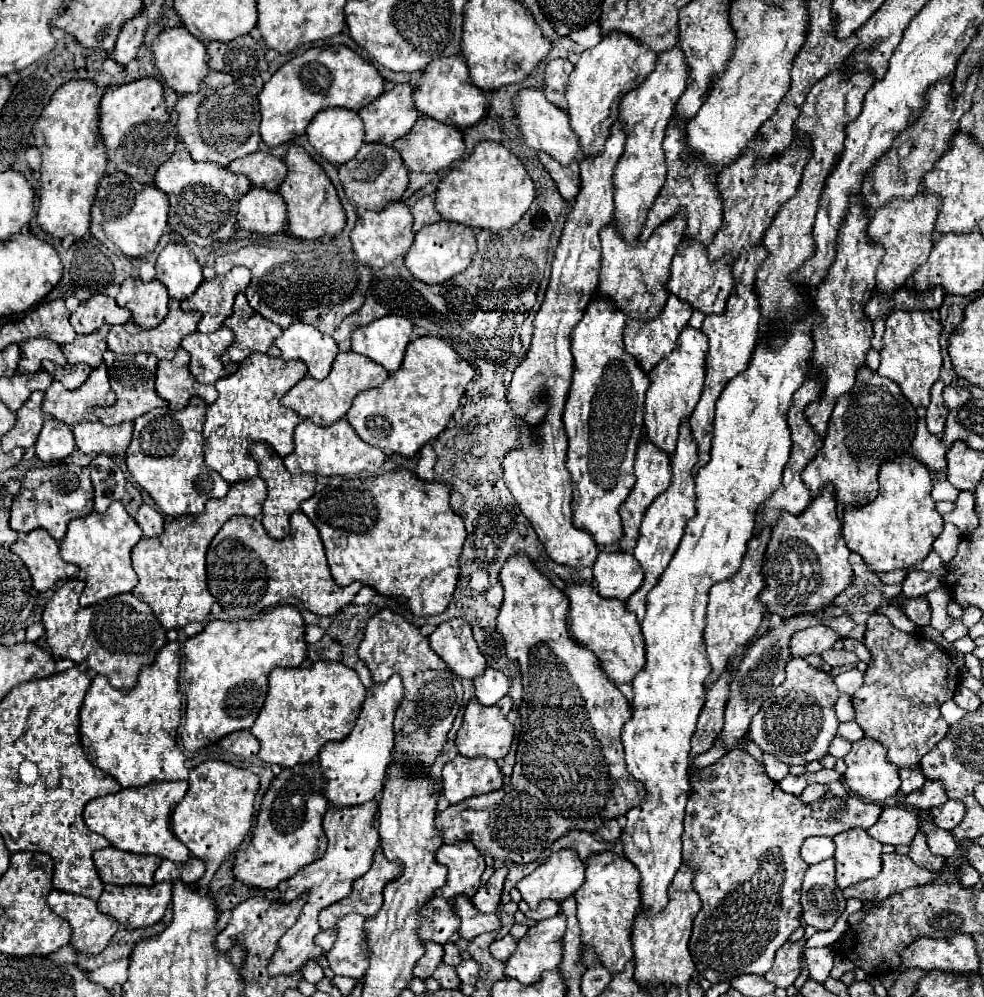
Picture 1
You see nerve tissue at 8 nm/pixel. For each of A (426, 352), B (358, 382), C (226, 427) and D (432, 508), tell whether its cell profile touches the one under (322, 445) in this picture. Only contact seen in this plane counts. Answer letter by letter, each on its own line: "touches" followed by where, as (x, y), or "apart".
A: touches (362, 439)
B: touches (321, 425)
C: touches (293, 439)
D: touches (354, 474)

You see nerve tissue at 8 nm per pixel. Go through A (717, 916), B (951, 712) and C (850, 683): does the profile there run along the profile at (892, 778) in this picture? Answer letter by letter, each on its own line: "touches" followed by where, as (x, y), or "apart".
A: touches (863, 799)
B: apart
C: apart

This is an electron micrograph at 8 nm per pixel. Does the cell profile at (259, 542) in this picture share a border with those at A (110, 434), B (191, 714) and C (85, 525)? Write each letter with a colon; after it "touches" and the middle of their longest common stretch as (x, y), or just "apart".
A: apart
B: touches (257, 615)
C: apart

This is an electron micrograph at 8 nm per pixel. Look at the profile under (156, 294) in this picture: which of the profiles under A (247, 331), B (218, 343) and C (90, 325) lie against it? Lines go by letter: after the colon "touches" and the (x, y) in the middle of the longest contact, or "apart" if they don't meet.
A: apart
B: apart
C: touches (125, 308)

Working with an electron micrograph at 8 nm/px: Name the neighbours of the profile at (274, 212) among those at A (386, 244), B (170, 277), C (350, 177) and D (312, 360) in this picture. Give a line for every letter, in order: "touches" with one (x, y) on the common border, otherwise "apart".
A: apart
B: apart
C: apart
D: apart

